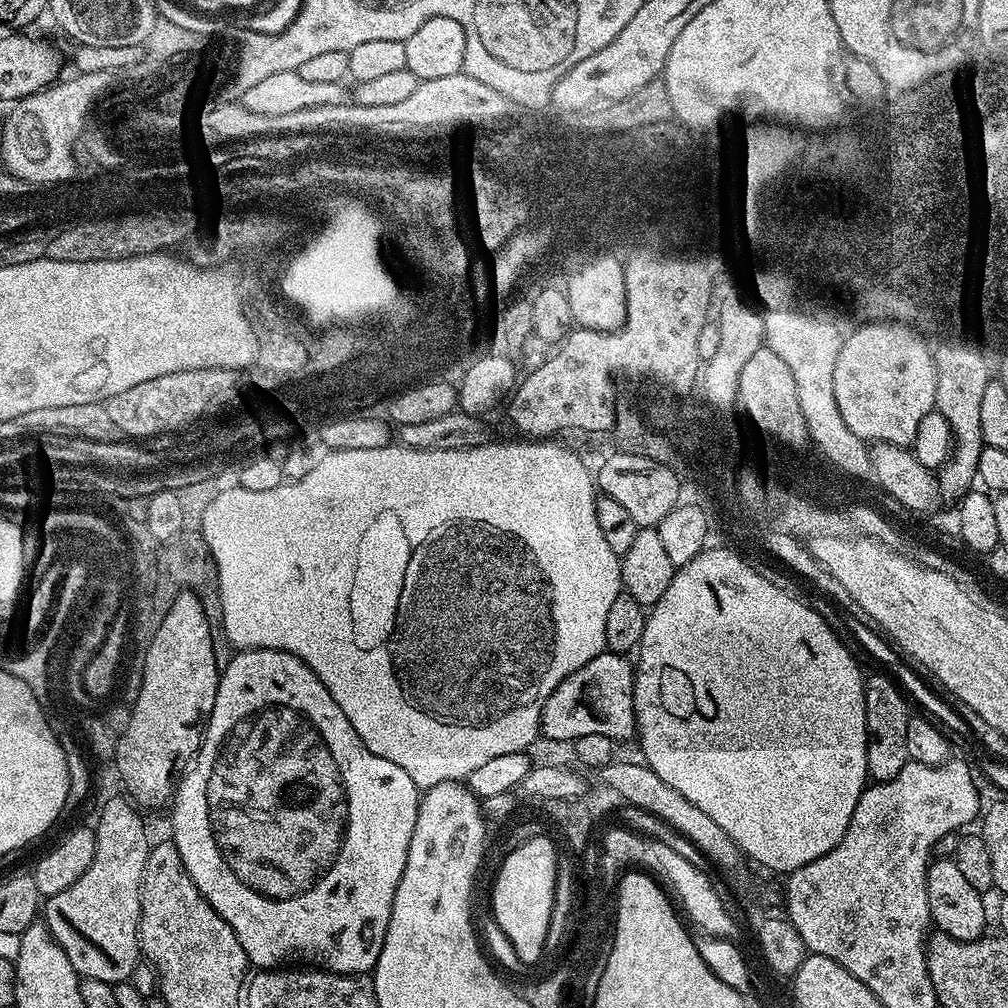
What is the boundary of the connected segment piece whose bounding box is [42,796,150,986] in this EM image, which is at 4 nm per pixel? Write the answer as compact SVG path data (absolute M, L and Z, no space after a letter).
M118 796L112 799L105 799L102 805L104 805L104 809L101 810L96 824L94 823L96 845L94 846L94 862L90 862L90 870L86 870L86 874L82 874L82 878L78 878L78 882L66 886L66 890L49 896L43 901L42 923L50 930L54 942L58 942L58 946L62 946L62 950L66 950L66 958L70 958L70 966L74 966L77 976L86 980L97 980L98 982L106 982L115 986L125 983L131 977L128 975L135 970L136 963L141 963L142 960L140 955L140 887L142 886L142 874L146 870L146 858L148 857L150 839L148 840L148 832L144 829L144 820L139 816L141 813L138 811L137 805L132 803L131 799Z

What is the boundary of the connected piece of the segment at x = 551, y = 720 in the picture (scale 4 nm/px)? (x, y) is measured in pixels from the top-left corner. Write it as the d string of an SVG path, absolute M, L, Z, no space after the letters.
M600 652L586 666L574 670L550 694L542 709L540 731L543 739L575 742L582 734L606 734L614 742L636 736L634 714L634 664L619 652Z

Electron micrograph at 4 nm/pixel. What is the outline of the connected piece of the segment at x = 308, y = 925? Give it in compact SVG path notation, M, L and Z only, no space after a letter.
M250 648L237 651L230 662L230 666L220 673L218 694L214 698L214 710L210 714L205 727L204 738L200 742L200 751L197 752L195 760L192 761L187 771L179 777L178 783L174 788L174 799L170 804L170 809L172 808L172 833L170 833L170 839L175 844L182 862L194 882L194 886L198 886L198 890L210 902L210 906L214 906L214 910L218 910L218 914L228 923L230 930L234 930L234 934L238 934L238 942L242 942L242 950L246 950L249 965L255 966L260 970L276 970L281 966L287 965L284 963L295 952L304 952L304 960L308 963L305 965L315 966L325 972L341 972L347 976L358 976L371 973L382 954L386 930L390 926L394 894L398 890L398 882L402 882L402 870L406 870L408 847L410 846L410 838L418 818L421 795L421 789L417 788L414 778L410 778L410 774L406 774L406 770L402 770L402 766L394 766L394 762L386 762L386 758L378 758L378 754L374 754L365 746L362 738L358 738L358 730L354 730L354 726L350 726L350 718L346 718L346 714L342 714L342 706L338 706L338 702L334 702L334 698L330 698L330 690L326 690L326 686L322 686L322 682L316 677L314 670L310 670L310 666L306 666L298 657L289 652L274 650L273 648Z

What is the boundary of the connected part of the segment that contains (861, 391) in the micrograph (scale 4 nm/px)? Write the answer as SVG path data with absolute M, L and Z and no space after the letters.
M861 323L858 328L847 337L834 370L834 395L842 419L862 441L908 448L916 440L922 418L936 406L938 378L933 349L928 349L929 341L906 323Z

